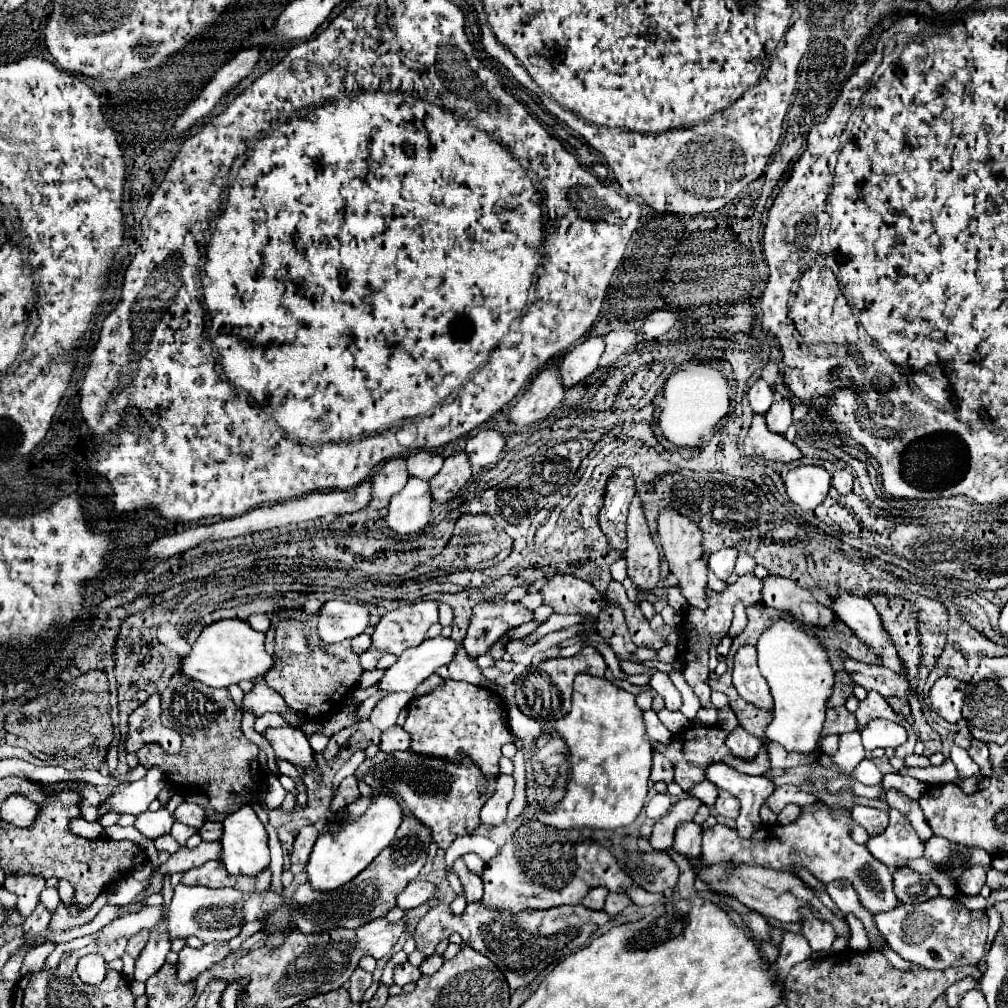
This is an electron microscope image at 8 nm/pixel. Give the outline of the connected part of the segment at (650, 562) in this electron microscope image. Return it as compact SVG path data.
M635 496L627 516L627 576L641 592L653 592L661 574L661 558L655 542L651 540L641 502Z

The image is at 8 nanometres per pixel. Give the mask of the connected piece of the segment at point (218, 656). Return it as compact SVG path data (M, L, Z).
M219 620L201 630L187 658L181 660L181 672L213 688L227 688L241 680L263 678L273 668L273 658L265 650L265 634L257 632L245 620Z

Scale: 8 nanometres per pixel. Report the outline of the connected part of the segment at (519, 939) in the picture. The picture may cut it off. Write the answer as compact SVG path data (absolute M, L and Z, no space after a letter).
M475 902L467 904L461 916L453 916L449 906L439 904L419 920L415 928L415 942L417 950L421 950L425 956L433 956L441 940L447 940L453 932L459 932L465 944L491 958L499 966L499 970L507 976L509 988L515 990L529 986L533 978L549 964L557 962L563 956L569 956L571 952L577 952L591 938L591 934L607 922L609 914L605 914L603 910L589 910L583 904L557 906L529 914L501 914L485 908L481 902Z

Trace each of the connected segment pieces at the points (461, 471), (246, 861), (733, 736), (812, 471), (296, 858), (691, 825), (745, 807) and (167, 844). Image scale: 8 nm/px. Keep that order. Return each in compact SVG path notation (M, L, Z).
M455 452L445 458L439 474L431 478L431 496L435 502L451 500L467 482L467 472L471 472L465 452Z
M241 806L233 814L227 814L223 820L223 838L221 838L221 846L223 846L221 860L227 868L227 872L255 878L257 874L267 870L269 860L271 860L267 842L269 842L267 830L251 806Z
M737 728L735 732L731 732L727 736L727 748L731 750L733 756L745 760L745 762L751 762L757 754L759 754L759 746L763 744L759 738L751 738L751 734L747 734L745 730Z
M799 466L789 470L785 490L793 504L803 510L815 510L831 488L831 474L819 466Z
M305 826L301 828L297 840L295 840L295 846L293 846L293 856L291 856L291 872L297 876L305 870L305 862L309 860L309 854L311 854L311 848L313 848L313 842L317 840L317 832L313 826Z
M681 822L675 830L673 850L689 860L697 860L701 856L701 832L703 828L695 822Z
M721 762L709 766L707 780L739 798L741 814L737 818L737 832L743 838L749 838L749 834L762 825L759 808L773 794L775 784L765 776L739 774Z
M165 834L165 836L159 836L159 838L155 840L155 848L157 848L157 850L167 850L167 852L171 854L171 852L177 852L177 850L179 850L179 844L177 844L169 834Z

